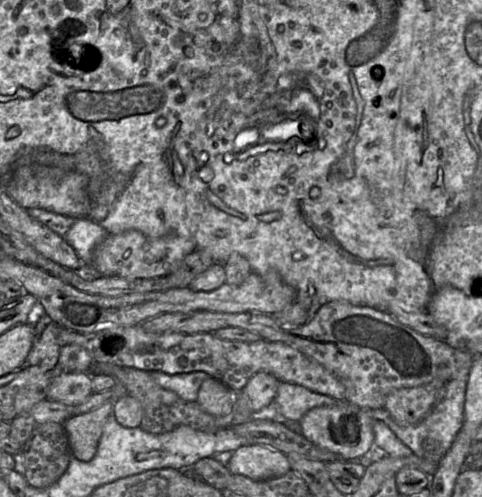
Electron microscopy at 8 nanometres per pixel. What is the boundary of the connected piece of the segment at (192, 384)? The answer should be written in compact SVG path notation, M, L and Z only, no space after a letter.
M148 371L147 373L160 387L174 392L188 402L197 401L201 384L209 378L209 375L202 371L176 375L169 375L160 371Z

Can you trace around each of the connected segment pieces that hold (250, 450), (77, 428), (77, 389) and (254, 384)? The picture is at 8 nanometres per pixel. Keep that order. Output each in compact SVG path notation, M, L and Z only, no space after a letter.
M264 445L239 447L227 464L233 475L243 475L262 481L276 478L290 471L289 460L283 452Z
M108 401L85 414L72 415L63 423L73 458L88 462L95 456L113 404Z
M59 371L52 377L46 399L66 405L78 405L92 393L94 392L89 373Z
M267 372L252 376L241 390L248 398L254 415L268 411L275 400L280 381Z

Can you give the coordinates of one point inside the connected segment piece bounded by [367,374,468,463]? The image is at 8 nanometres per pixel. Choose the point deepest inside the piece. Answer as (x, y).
(444, 421)

